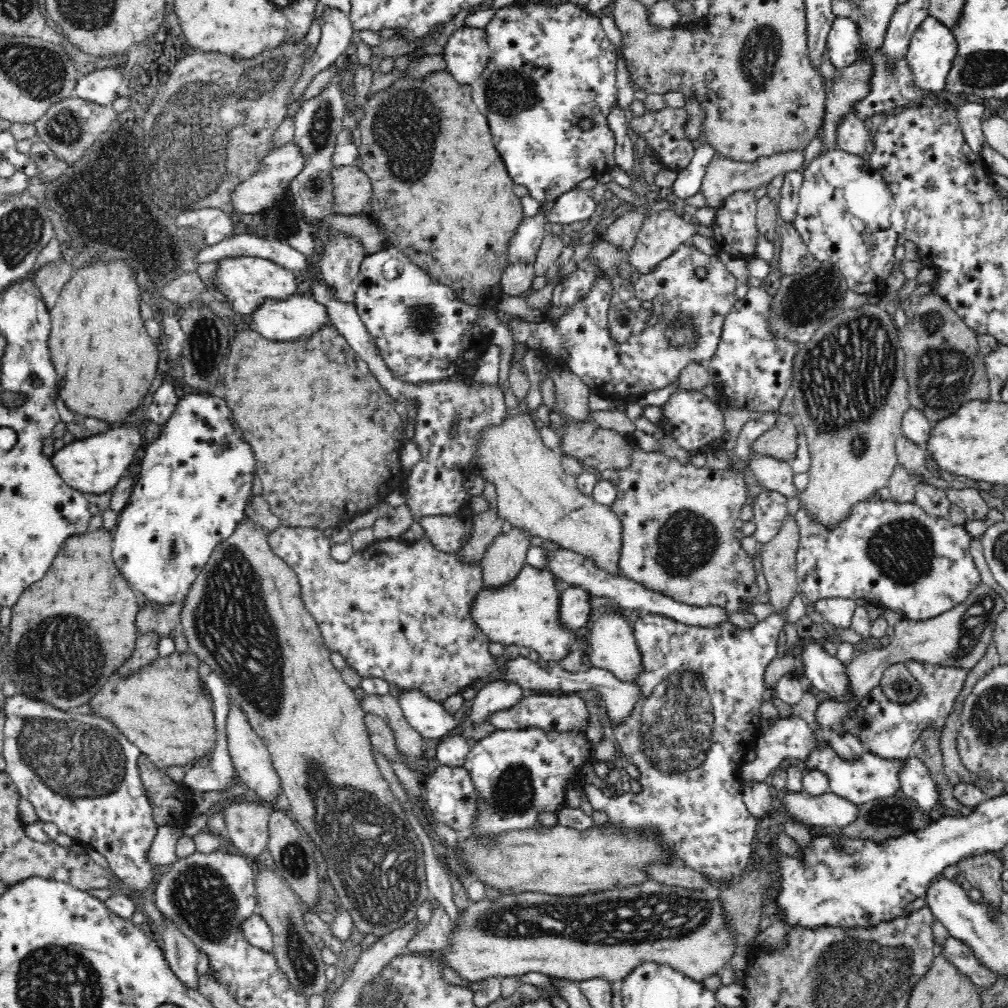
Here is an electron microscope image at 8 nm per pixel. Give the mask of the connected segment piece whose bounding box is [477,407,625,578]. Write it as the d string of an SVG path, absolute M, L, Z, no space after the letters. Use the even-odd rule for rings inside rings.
M522 407L515 415L508 414L508 420L502 424L502 426L492 426L488 428L484 434L482 434L482 442L478 444L478 465L480 465L480 472L477 476L482 476L486 481L492 481L496 489L496 516L500 520L504 520L507 525L519 528L526 532L529 536L541 536L547 541L556 542L561 547L572 549L582 555L592 563L596 564L596 567L606 571L610 577L625 578L623 570L621 570L622 556L622 532L624 532L624 525L622 525L622 519L611 509L611 507L604 505L604 503L597 503L593 499L593 495L587 495L582 493L578 488L575 476L568 474L568 471L564 470L562 463L560 462L559 455L550 449L540 437L538 429L536 429L536 423L532 419L533 413L526 407Z

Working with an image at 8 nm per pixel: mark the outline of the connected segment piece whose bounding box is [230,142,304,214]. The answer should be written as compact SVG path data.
M288 142L280 148L275 148L268 156L259 160L259 167L256 169L254 166L252 174L238 184L237 191L236 186L234 186L232 196L230 196L232 208L246 214L256 214L256 211L266 210L268 206L275 203L276 199L281 197L282 193L290 193L289 180L296 176L303 166L304 158L300 157L298 149L292 145L292 142Z

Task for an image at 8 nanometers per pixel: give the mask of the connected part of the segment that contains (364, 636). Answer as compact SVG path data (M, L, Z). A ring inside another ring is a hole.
M280 525L268 532L268 542L272 551L297 573L302 599L319 624L328 649L339 652L347 666L362 678L381 678L400 688L420 689L440 704L452 696L462 695L468 688L476 688L478 684L498 681L515 684L522 690L557 690L563 693L597 690L604 698L604 717L616 723L632 712L634 702L640 696L635 684L618 679L605 668L589 667L571 673L555 661L549 661L546 668L541 668L529 652L523 652L515 659L490 653L491 641L472 617L477 597L484 590L478 563L460 563L453 553L436 550L424 536L414 542L374 540L346 562L337 562L333 558L330 554L333 542L319 528Z

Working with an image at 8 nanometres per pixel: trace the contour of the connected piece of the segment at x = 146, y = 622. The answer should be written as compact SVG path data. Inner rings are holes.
M184 603L180 605L164 606L164 612L159 614L152 607L139 609L136 613L136 629L138 634L146 635L156 633L158 639L164 639L171 635L174 628L180 626L179 612Z

